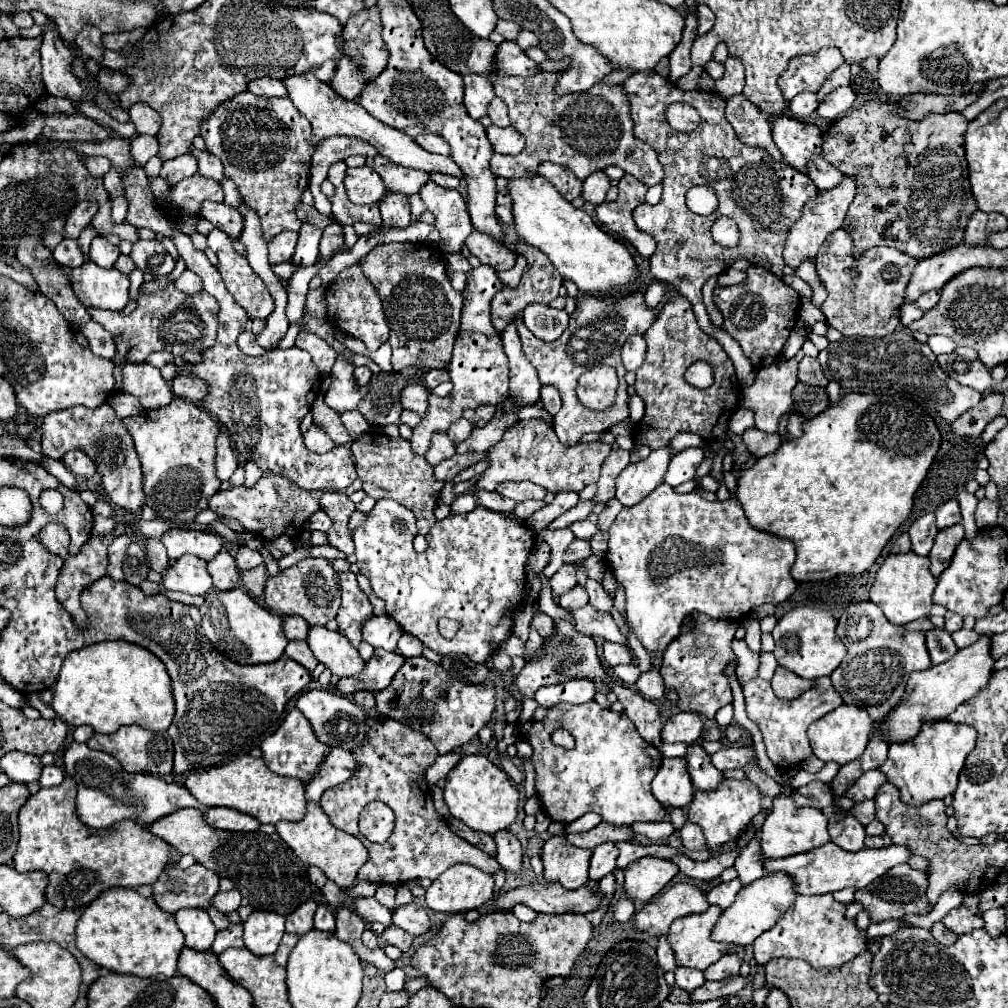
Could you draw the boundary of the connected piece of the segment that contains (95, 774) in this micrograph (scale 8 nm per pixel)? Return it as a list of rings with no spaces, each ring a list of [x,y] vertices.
[[[71,743],[71,747],[65,751],[63,761],[65,773],[77,781],[75,813],[79,815],[79,821],[91,829],[109,829],[111,825],[125,819],[147,827],[177,809],[201,809],[201,803],[197,803],[183,785],[167,783],[155,775],[129,773],[113,755],[103,751],[91,751],[85,743]]]

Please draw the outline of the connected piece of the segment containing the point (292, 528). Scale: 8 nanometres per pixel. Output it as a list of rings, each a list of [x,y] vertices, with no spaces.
[[[263,475],[253,489],[233,487],[227,491],[219,491],[209,499],[209,509],[221,517],[233,517],[241,521],[241,525],[263,539],[275,539],[279,535],[289,535],[297,539],[303,531],[307,519],[319,511],[319,499],[323,491],[305,491],[295,487],[295,483],[287,483],[287,479],[279,479],[277,475]]]

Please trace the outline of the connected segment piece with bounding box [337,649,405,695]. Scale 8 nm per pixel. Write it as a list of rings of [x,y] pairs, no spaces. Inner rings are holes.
[[[375,649],[373,651],[373,657],[365,663],[363,671],[357,673],[357,675],[351,675],[351,677],[341,677],[339,683],[337,683],[337,689],[339,693],[357,693],[357,691],[383,691],[395,671],[403,665],[403,657],[397,655],[397,653],[389,653],[389,651],[383,651],[383,649]]]

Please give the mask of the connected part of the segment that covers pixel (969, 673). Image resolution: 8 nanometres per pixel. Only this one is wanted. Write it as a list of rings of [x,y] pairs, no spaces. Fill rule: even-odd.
[[[983,635],[983,637],[979,637],[977,643],[965,647],[965,649],[959,649],[957,655],[953,655],[945,663],[929,667],[925,671],[915,671],[909,675],[903,703],[899,703],[877,725],[877,729],[883,731],[883,735],[887,735],[887,743],[907,743],[909,739],[913,739],[919,733],[921,723],[945,719],[951,711],[955,711],[955,707],[959,703],[975,697],[977,691],[985,687],[987,679],[993,673],[993,663],[995,663],[989,655],[989,643],[991,643],[989,639],[991,639],[991,635]]]

